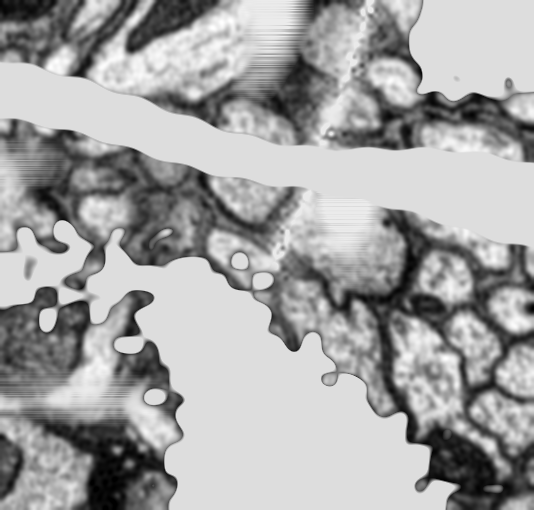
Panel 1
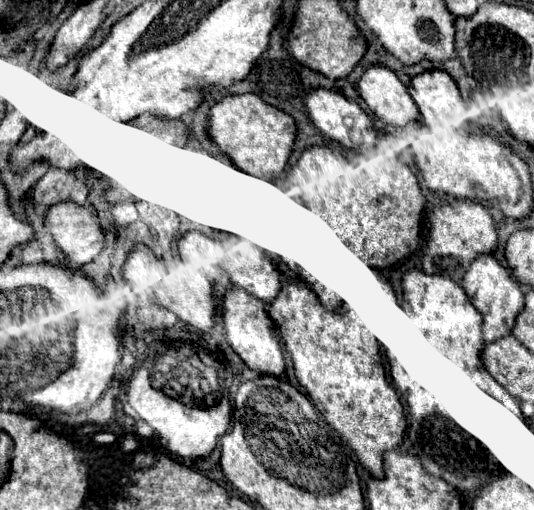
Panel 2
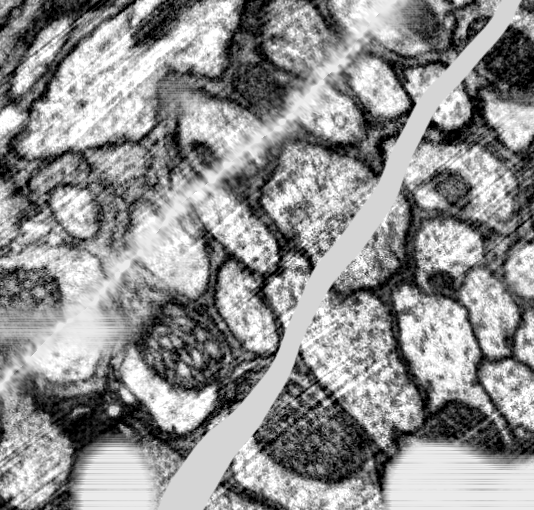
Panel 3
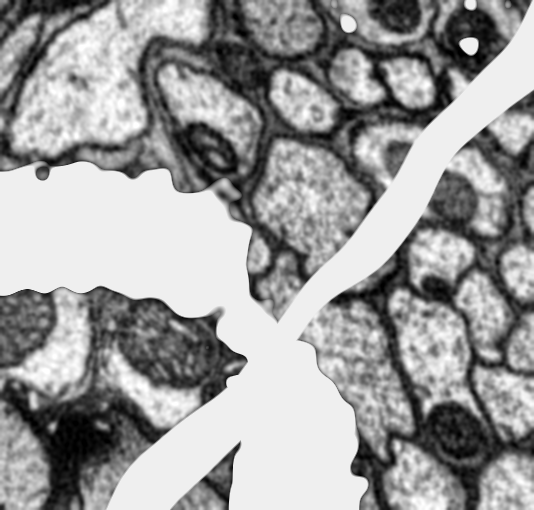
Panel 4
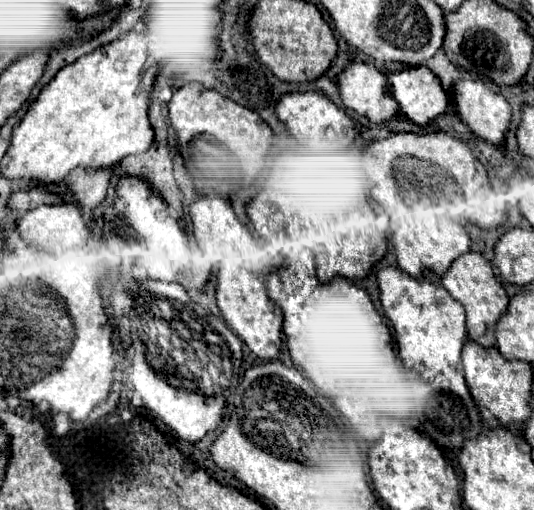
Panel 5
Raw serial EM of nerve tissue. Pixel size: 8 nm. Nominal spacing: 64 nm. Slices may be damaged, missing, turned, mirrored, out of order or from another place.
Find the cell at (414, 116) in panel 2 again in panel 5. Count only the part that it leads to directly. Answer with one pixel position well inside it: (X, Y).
(366, 91)

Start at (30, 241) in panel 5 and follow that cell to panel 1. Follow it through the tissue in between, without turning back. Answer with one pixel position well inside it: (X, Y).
(110, 216)

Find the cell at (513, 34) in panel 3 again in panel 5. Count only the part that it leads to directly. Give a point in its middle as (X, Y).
(491, 42)

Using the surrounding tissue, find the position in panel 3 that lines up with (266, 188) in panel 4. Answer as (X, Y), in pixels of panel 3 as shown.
(273, 185)

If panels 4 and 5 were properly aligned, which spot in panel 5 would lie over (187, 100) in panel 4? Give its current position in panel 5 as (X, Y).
(200, 119)

